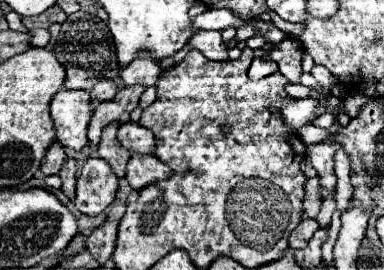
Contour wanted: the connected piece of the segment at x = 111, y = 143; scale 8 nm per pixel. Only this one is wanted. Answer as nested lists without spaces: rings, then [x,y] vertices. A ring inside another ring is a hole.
[[[110,124],[110,126],[104,128],[102,140],[100,140],[100,146],[98,146],[98,156],[112,166],[112,170],[118,178],[124,178],[126,164],[134,154],[130,150],[122,148],[122,144],[116,138],[116,130],[118,130],[118,124]]]

